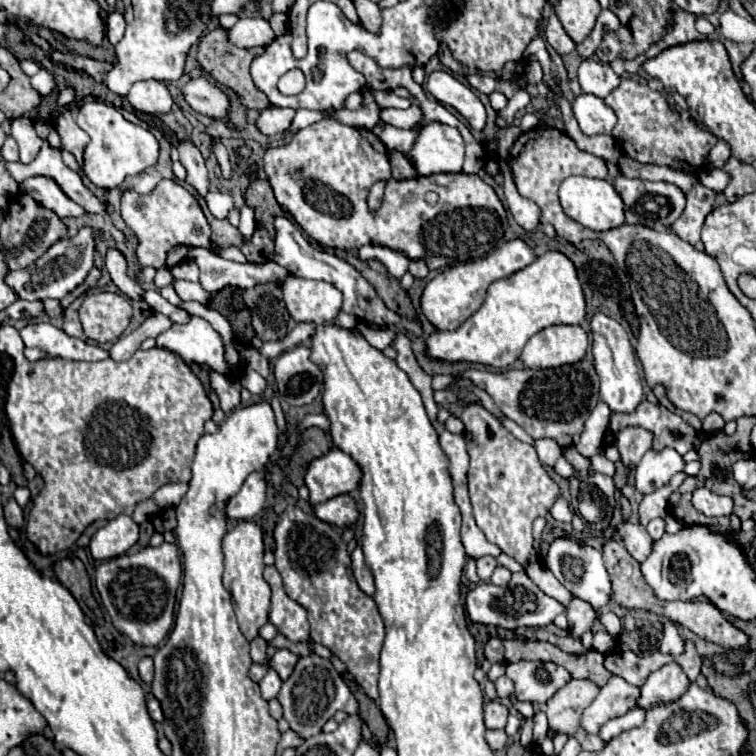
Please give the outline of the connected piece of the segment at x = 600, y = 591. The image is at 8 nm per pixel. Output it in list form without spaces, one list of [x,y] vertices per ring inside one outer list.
[[[556,538],[548,550],[546,566],[548,566],[548,570],[552,570],[552,574],[560,580],[562,586],[566,586],[576,598],[588,602],[594,610],[600,610],[602,606],[606,606],[610,602],[612,584],[610,584],[610,578],[608,578],[600,550],[596,550],[592,546],[580,546],[572,540]]]

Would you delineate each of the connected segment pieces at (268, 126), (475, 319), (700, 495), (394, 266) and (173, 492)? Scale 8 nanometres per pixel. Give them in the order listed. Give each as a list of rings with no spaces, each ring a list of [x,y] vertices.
[[[270,106],[260,114],[256,124],[258,124],[260,132],[264,132],[264,134],[278,134],[278,132],[288,128],[286,120],[290,120],[290,118],[294,118],[294,110]]]
[[[546,252],[530,266],[492,282],[480,310],[458,330],[430,334],[426,338],[426,354],[442,362],[474,362],[492,368],[508,368],[520,358],[530,336],[552,324],[580,324],[584,316],[586,304],[574,264],[562,252]]]
[[[698,488],[694,492],[694,498],[692,498],[692,504],[698,512],[702,512],[704,516],[714,516],[714,518],[720,518],[720,516],[730,516],[734,512],[734,500],[730,496],[720,496],[720,494],[714,494],[710,492],[708,488]]]
[[[368,244],[360,250],[360,260],[370,260],[370,258],[380,260],[388,268],[388,272],[394,274],[396,278],[402,278],[402,274],[408,270],[410,264],[410,258],[404,256],[402,252],[386,246],[376,246],[376,244]]]
[[[172,482],[162,486],[152,500],[160,506],[160,508],[172,508],[174,504],[178,504],[178,500],[182,500],[182,496],[188,492],[188,484],[186,482]]]

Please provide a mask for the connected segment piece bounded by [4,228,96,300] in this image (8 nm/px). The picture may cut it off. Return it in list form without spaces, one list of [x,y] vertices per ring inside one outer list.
[[[82,228],[78,232],[78,236],[74,238],[66,238],[60,240],[56,244],[52,244],[44,256],[40,256],[32,268],[22,268],[16,272],[8,272],[4,276],[4,282],[18,294],[18,298],[22,300],[44,300],[44,298],[56,298],[62,300],[68,292],[72,292],[78,284],[84,282],[86,274],[90,272],[92,264],[94,264],[94,234],[90,228]]]

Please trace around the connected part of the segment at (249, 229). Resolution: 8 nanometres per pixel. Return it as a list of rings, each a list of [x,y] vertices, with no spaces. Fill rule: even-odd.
[[[244,206],[244,208],[240,210],[240,226],[238,226],[238,230],[240,230],[242,240],[244,240],[244,242],[250,242],[254,230],[256,230],[256,220],[254,220],[254,210],[252,210],[252,208]]]

